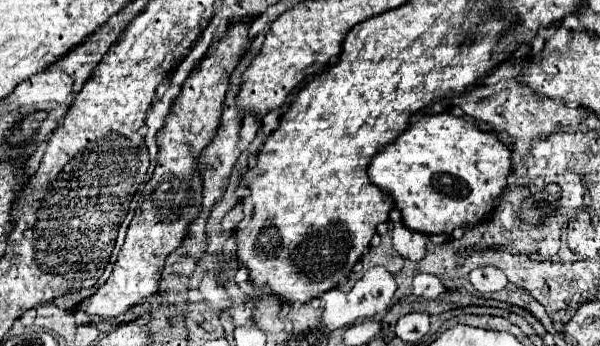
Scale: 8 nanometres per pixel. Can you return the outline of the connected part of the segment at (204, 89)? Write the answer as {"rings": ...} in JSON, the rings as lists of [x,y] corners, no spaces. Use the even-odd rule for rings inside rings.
{"rings":[[[247,24],[231,26],[215,46],[213,54],[203,58],[197,72],[183,84],[183,90],[175,100],[165,126],[157,134],[157,166],[143,190],[143,204],[135,210],[135,216],[129,224],[125,244],[115,260],[115,268],[109,280],[93,296],[79,304],[79,308],[89,316],[119,316],[129,308],[147,302],[147,298],[159,290],[165,258],[177,246],[181,246],[187,236],[187,226],[199,216],[203,182],[199,178],[199,170],[195,170],[195,162],[219,128],[223,94],[227,92],[231,72],[247,48],[247,30]]]}

